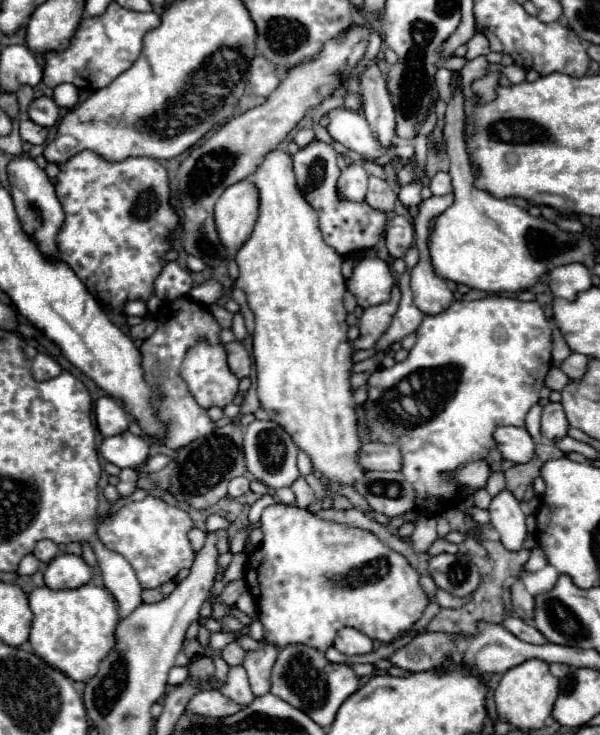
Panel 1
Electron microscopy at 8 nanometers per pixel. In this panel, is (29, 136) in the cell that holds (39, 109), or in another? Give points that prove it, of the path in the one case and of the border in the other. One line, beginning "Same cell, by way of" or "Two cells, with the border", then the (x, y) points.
Two cells, with the border (25, 117), (27, 119), (32, 120), (32, 122), (35, 122), (36, 124), (39, 124), (40, 126), (44, 126), (44, 128), (49, 129)

